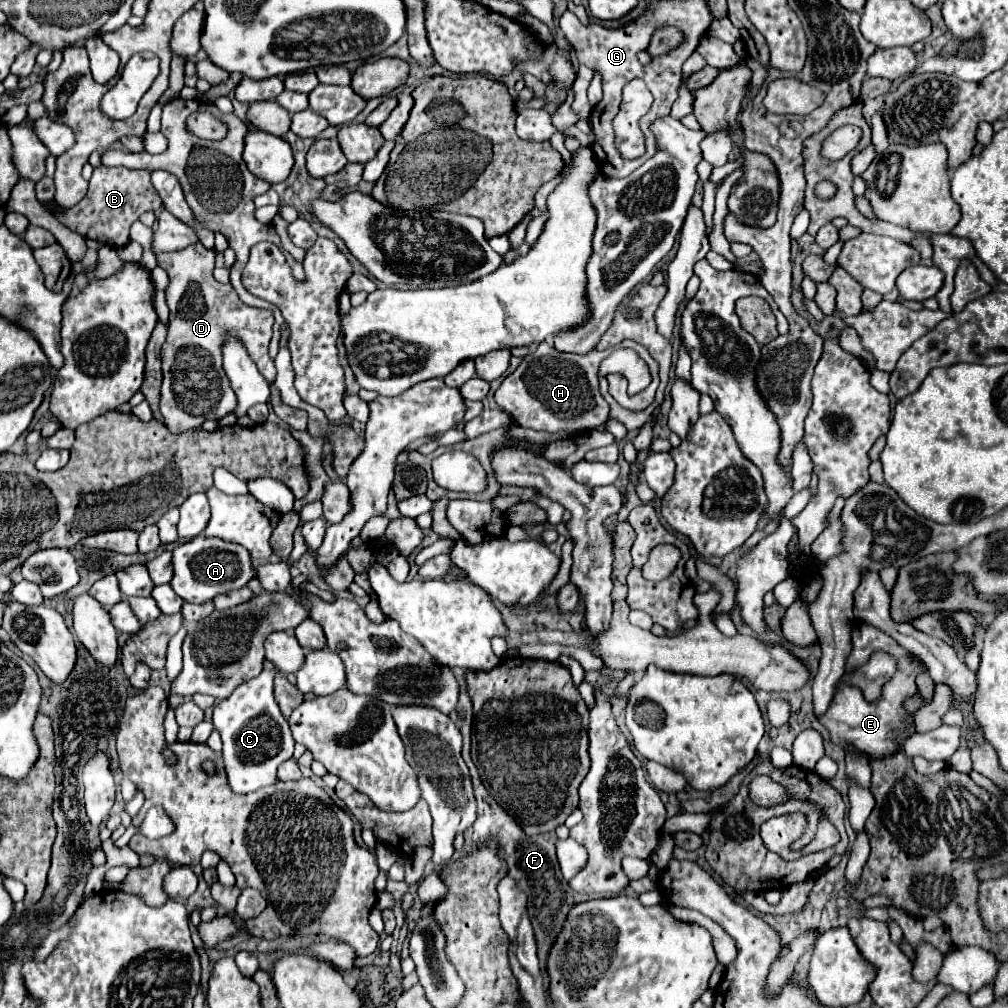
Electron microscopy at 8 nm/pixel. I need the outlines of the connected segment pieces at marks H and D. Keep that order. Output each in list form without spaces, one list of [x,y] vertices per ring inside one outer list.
[[[622,341],[620,345],[604,351],[592,351],[588,355],[574,353],[558,353],[548,343],[536,347],[536,351],[528,353],[518,369],[508,375],[498,387],[494,399],[502,411],[506,411],[520,427],[534,431],[590,431],[596,425],[602,425],[608,419],[608,403],[602,399],[598,389],[598,365],[610,355],[614,349],[630,347],[634,349],[650,367],[652,383],[648,389],[638,393],[638,411],[646,409],[656,395],[658,389],[658,365],[650,357],[650,353],[638,345],[636,341]]]
[[[200,241],[188,245],[186,249],[180,251],[170,251],[170,253],[156,253],[158,267],[166,269],[170,275],[170,285],[166,289],[166,303],[170,307],[170,323],[168,323],[168,339],[162,347],[162,371],[164,371],[164,381],[162,381],[162,399],[160,399],[160,413],[164,415],[166,427],[172,433],[184,433],[188,429],[202,427],[204,421],[214,419],[220,421],[228,413],[236,411],[236,393],[230,387],[230,381],[222,369],[222,333],[224,331],[234,331],[236,337],[246,345],[246,351],[254,357],[254,363],[258,365],[258,371],[268,379],[268,383],[274,381],[276,369],[274,361],[268,357],[268,343],[272,337],[272,323],[274,317],[266,309],[254,309],[244,305],[236,291],[230,285],[222,285],[212,277],[214,269],[214,249],[206,249]]]

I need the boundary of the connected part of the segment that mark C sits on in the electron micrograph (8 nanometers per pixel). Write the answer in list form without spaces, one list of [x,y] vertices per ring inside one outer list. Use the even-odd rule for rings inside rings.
[[[264,669],[258,677],[240,685],[236,693],[214,707],[214,727],[220,731],[222,737],[226,775],[234,793],[252,793],[260,787],[274,785],[278,781],[278,765],[290,759],[294,753],[290,725],[282,717],[272,695],[274,675],[276,669]]]

